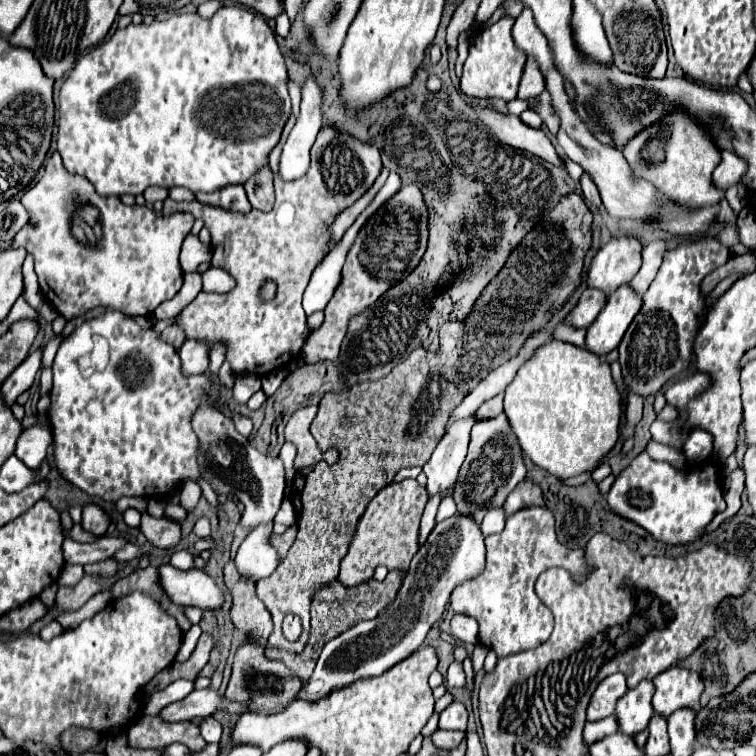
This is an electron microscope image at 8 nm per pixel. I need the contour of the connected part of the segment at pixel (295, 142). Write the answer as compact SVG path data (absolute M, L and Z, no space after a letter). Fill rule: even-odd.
M309 78L303 88L301 114L293 126L279 160L277 176L281 180L297 180L309 170L309 150L321 130L321 88Z

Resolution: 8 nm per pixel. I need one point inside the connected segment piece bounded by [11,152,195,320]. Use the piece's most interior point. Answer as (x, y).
(135, 266)

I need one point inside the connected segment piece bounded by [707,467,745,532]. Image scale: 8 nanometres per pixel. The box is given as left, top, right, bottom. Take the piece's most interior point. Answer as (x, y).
(734, 485)

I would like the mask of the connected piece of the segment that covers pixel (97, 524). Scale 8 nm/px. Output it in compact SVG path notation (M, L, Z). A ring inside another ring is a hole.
M85 504L83 506L83 522L81 526L89 532L95 532L97 536L103 536L109 528L111 516L107 510L103 510L99 504Z

